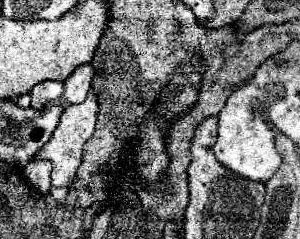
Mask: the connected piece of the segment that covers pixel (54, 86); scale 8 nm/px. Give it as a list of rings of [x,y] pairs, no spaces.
[[[48,80],[48,82],[40,82],[32,88],[30,96],[32,96],[32,108],[36,110],[42,110],[46,104],[50,104],[54,98],[62,96],[62,90],[64,90],[64,84],[62,82],[54,82],[54,80]]]

